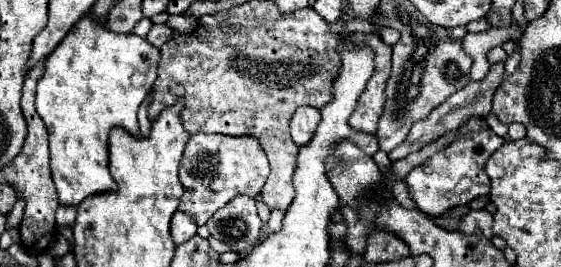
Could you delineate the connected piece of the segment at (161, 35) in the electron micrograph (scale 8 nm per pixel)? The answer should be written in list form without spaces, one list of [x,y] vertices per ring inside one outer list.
[[[156,24],[156,26],[152,26],[152,30],[148,32],[146,40],[148,40],[152,46],[160,48],[170,36],[172,36],[172,28],[168,28],[166,24]]]

